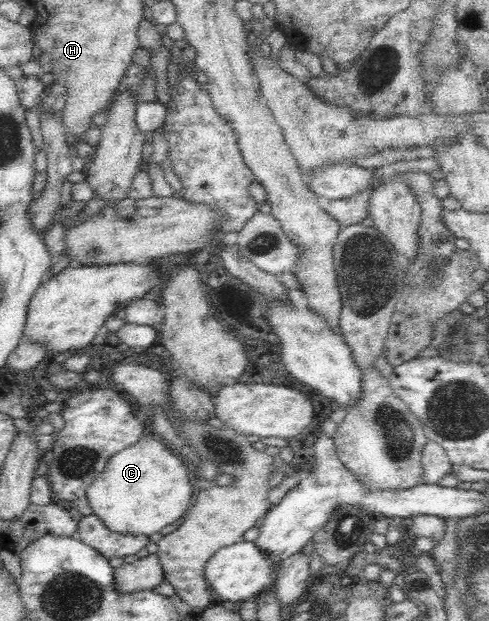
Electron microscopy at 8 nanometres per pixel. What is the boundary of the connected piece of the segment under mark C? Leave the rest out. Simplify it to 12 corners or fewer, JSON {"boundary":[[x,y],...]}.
{"boundary":[[162,436],[110,458],[87,490],[114,532],[156,534],[190,510]]}

